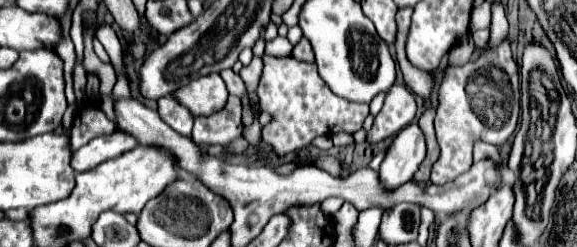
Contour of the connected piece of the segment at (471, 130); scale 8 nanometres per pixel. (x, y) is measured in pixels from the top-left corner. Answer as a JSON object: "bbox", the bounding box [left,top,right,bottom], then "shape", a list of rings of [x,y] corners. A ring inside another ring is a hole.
{"bbox":[431,31,519,185],"shape":[[[487,31],[473,33],[475,45],[481,55],[463,65],[449,67],[443,73],[443,81],[439,85],[439,107],[435,115],[435,133],[439,143],[439,159],[431,169],[431,183],[443,185],[453,181],[461,173],[469,171],[473,164],[473,143],[483,139],[487,133],[489,143],[499,143],[497,133],[515,133],[519,121],[519,67],[511,59],[509,43],[501,43],[495,49],[487,49]]]}

